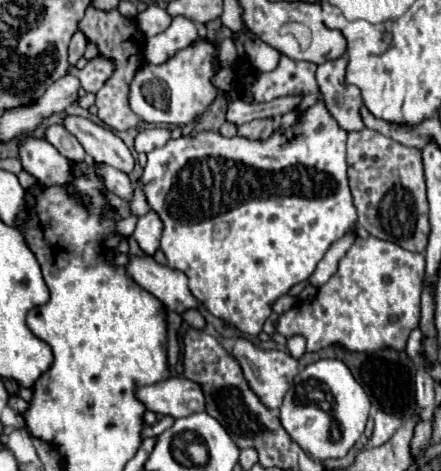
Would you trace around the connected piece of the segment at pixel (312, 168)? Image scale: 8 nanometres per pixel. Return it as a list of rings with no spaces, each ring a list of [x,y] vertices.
[[[318,100],[314,106],[306,110],[292,110],[284,114],[280,118],[278,130],[268,140],[248,140],[242,136],[226,138],[216,130],[204,130],[204,132],[198,132],[196,136],[182,136],[176,140],[168,140],[168,144],[164,144],[162,148],[154,148],[152,152],[148,152],[148,164],[144,166],[142,186],[146,192],[148,204],[152,206],[154,212],[158,212],[158,216],[164,222],[160,248],[166,254],[168,266],[188,276],[188,286],[192,288],[192,294],[206,306],[208,312],[212,312],[218,318],[234,322],[238,330],[252,336],[258,336],[262,332],[266,318],[272,314],[272,304],[280,296],[288,294],[294,284],[306,282],[308,276],[314,272],[316,264],[320,262],[320,258],[324,256],[324,252],[330,248],[330,244],[340,240],[356,224],[356,208],[352,204],[348,178],[346,178],[346,130],[340,128],[340,124],[328,112],[322,100]]]

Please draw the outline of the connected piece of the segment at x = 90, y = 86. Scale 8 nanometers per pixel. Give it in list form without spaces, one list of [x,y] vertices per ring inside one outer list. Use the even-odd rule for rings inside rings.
[[[96,56],[96,58],[88,60],[88,64],[81,70],[76,67],[68,70],[68,74],[78,76],[80,84],[86,92],[98,92],[104,86],[104,82],[112,76],[112,72],[114,72],[114,62],[104,56]]]

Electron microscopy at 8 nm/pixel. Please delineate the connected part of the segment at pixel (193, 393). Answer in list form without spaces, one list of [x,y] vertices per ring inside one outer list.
[[[172,376],[164,382],[138,388],[138,400],[156,414],[168,414],[174,418],[190,416],[204,410],[204,392],[198,382],[182,376]]]

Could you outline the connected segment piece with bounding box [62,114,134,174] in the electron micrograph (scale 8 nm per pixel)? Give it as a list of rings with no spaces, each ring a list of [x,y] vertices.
[[[70,114],[64,116],[62,124],[70,134],[76,136],[76,140],[82,144],[82,148],[94,162],[108,164],[126,174],[132,172],[134,156],[128,150],[128,146],[122,142],[122,138],[114,134],[110,128],[100,126],[88,118],[70,116]]]

